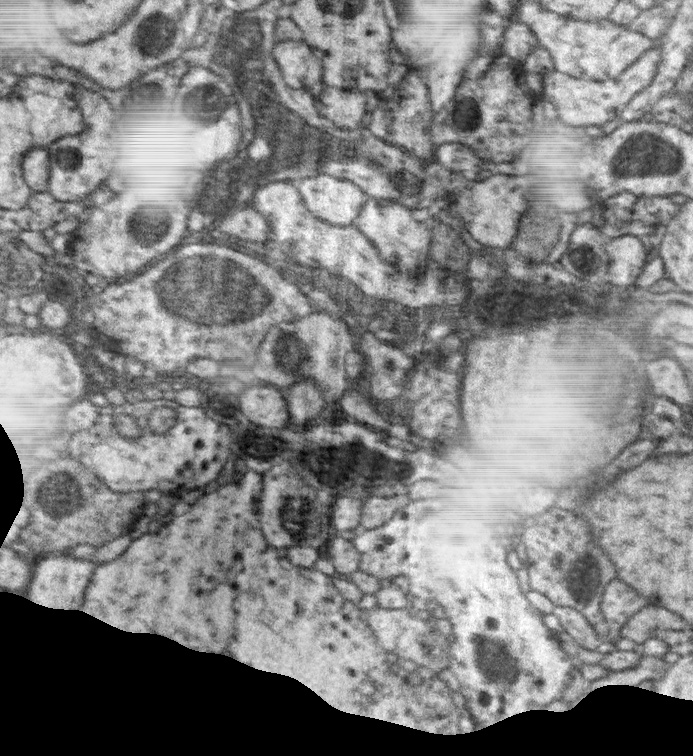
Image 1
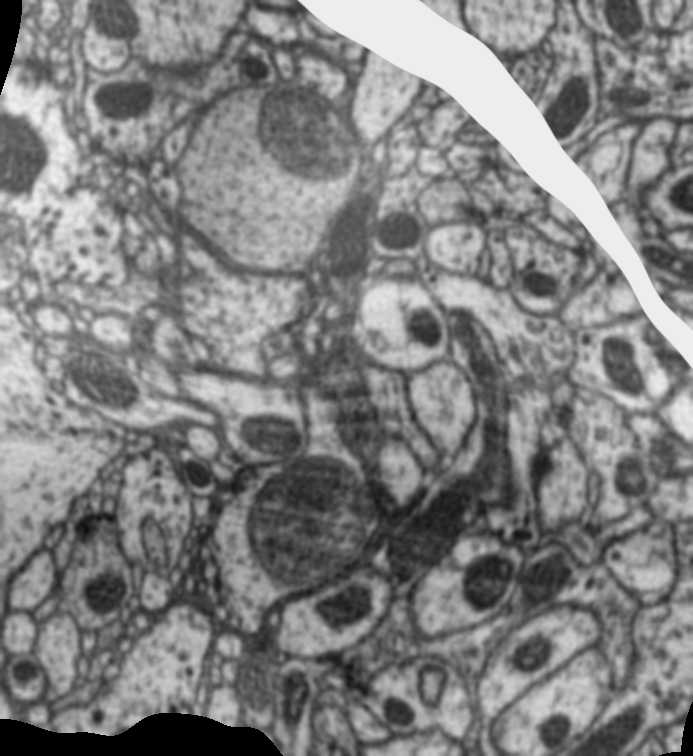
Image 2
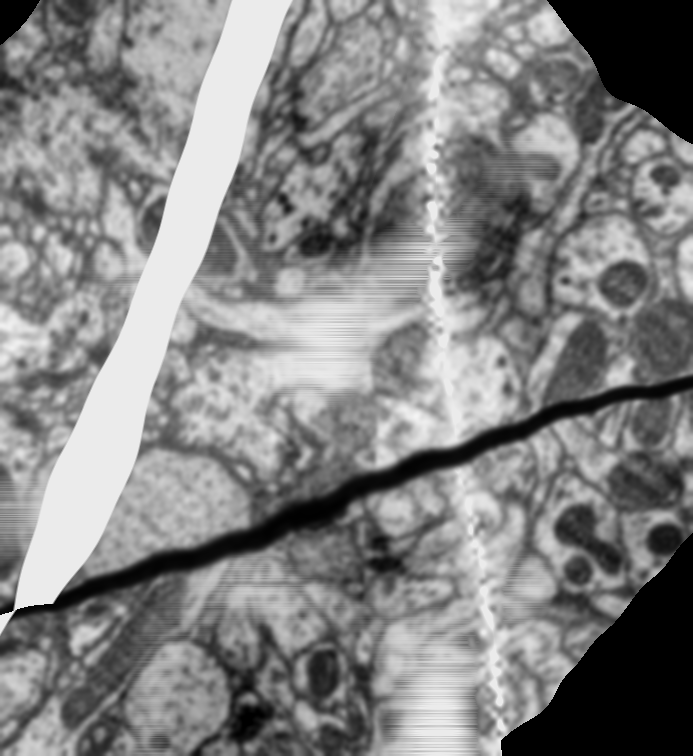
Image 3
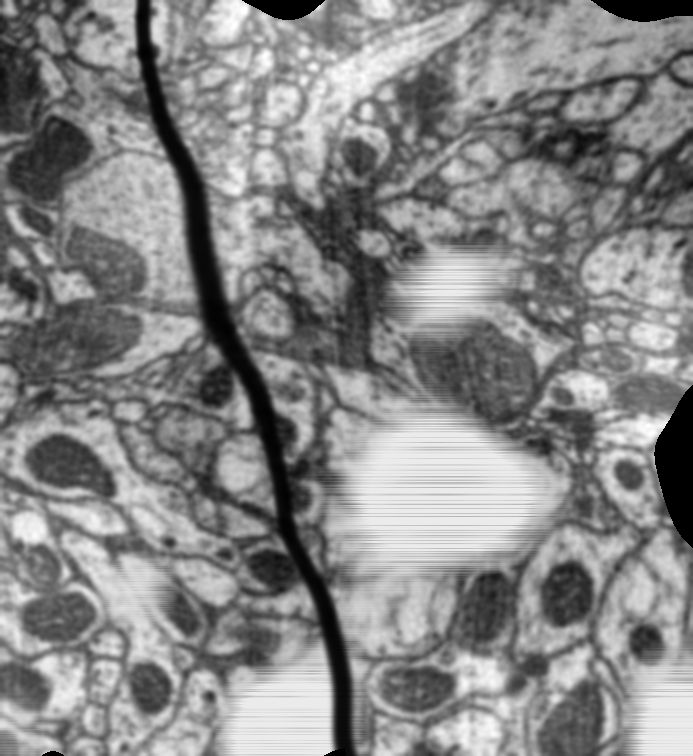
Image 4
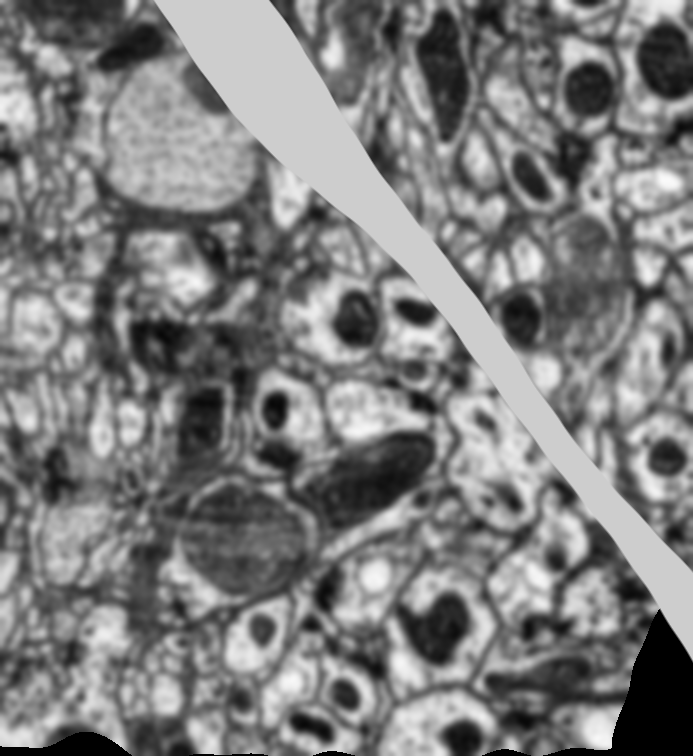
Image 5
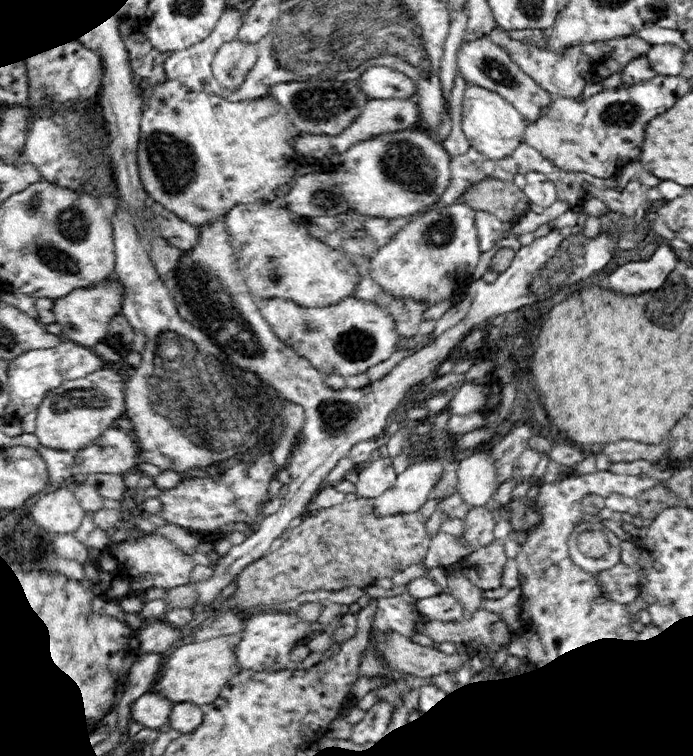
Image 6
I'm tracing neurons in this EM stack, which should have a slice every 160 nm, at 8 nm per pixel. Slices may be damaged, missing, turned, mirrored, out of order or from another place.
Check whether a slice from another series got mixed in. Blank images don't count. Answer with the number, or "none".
none

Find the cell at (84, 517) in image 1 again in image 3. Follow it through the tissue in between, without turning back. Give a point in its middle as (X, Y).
(350, 66)

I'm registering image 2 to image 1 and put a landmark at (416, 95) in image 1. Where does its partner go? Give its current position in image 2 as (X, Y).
(545, 335)

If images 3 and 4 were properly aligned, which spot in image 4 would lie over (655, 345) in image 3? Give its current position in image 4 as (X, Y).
(473, 605)

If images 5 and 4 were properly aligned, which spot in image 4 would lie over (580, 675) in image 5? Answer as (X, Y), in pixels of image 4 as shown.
(570, 743)

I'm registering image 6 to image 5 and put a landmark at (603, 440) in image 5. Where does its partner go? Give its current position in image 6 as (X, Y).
(215, 55)

